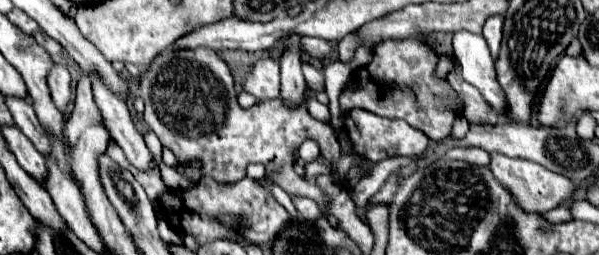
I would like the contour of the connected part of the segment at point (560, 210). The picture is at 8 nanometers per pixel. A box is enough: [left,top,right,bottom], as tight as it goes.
[541,206,571,224]

